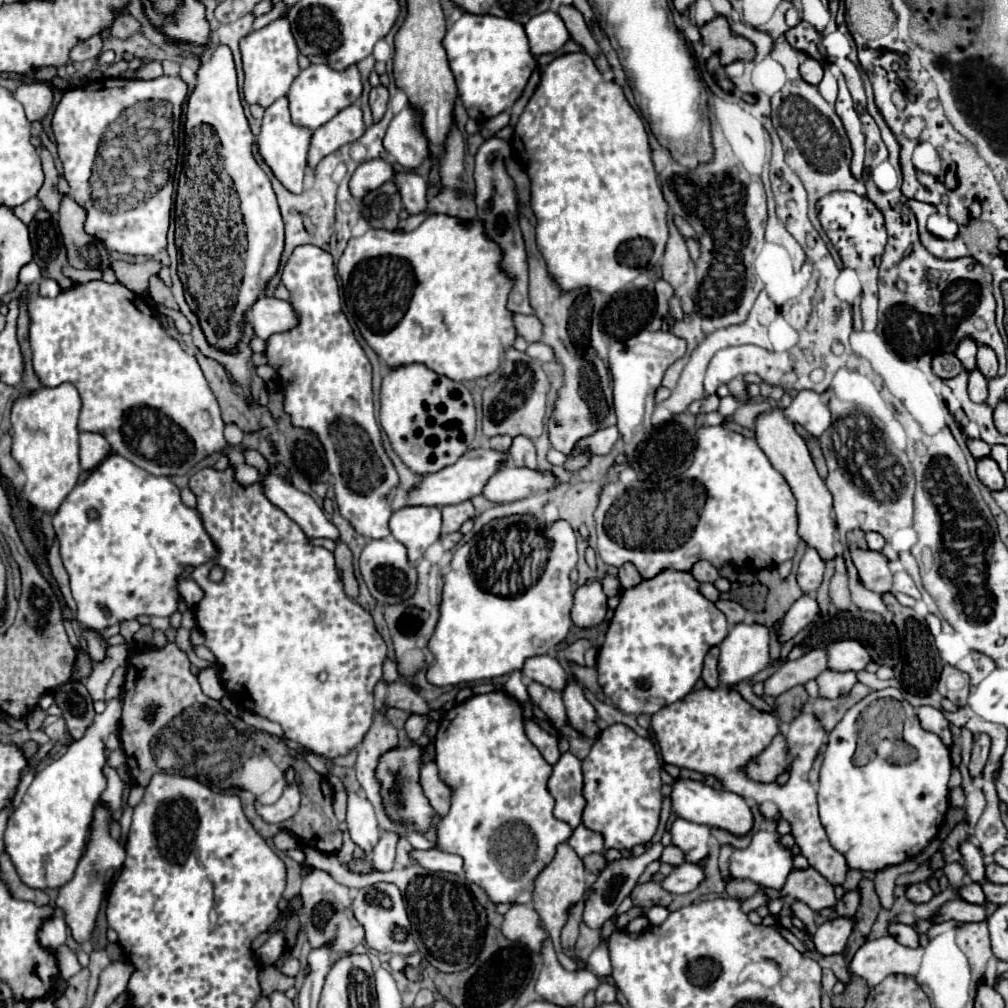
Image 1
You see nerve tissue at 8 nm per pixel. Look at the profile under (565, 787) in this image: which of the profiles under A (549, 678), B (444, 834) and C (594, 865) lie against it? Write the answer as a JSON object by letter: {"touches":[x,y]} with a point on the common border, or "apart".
{"A":"apart","B":{"touches":[554,801]},"C":"apart"}

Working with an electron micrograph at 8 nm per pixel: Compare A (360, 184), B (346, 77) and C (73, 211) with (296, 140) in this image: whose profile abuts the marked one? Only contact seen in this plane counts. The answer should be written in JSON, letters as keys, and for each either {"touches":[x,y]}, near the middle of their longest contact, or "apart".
{"A":"apart","B":{"touches":[291,118]},"C":"apart"}

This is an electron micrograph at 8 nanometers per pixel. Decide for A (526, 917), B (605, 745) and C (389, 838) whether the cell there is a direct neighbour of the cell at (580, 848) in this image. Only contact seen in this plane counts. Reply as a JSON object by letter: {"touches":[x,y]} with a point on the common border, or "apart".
{"A":"apart","B":{"touches":[595,831]},"C":"apart"}

